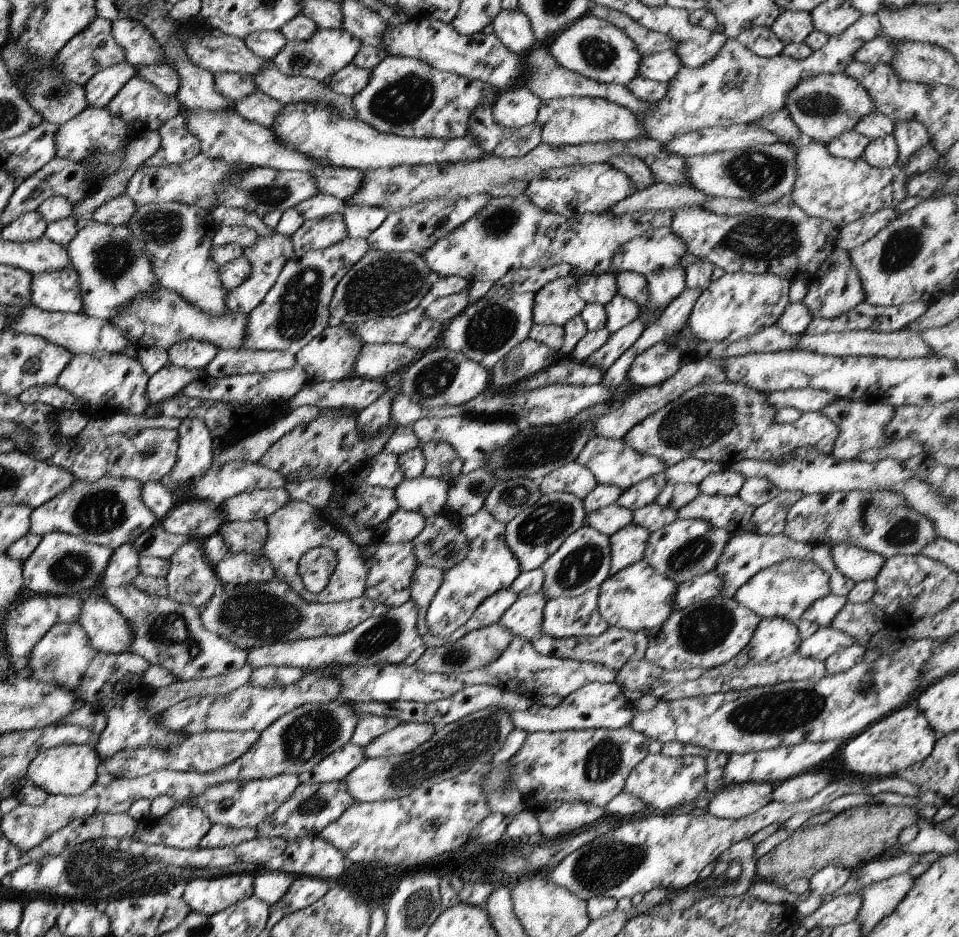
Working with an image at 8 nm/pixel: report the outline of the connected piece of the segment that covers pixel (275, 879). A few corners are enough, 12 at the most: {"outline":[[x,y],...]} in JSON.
{"outline":[[281,870],[257,872],[253,895],[270,906],[294,880]]}

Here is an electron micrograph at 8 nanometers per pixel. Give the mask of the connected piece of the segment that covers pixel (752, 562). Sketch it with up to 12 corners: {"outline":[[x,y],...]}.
{"outline":[[735,532],[714,572],[729,599],[757,572],[810,558],[812,546],[777,535]]}

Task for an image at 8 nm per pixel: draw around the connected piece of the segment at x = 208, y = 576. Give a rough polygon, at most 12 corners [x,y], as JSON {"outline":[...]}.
{"outline":[[202,542],[171,554],[166,598],[199,610],[219,583]]}

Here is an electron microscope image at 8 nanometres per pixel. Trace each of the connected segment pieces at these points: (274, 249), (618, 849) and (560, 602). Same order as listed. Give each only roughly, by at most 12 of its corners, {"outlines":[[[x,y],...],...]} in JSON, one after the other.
{"outlines":[[[259,237],[242,250],[247,279],[228,292],[226,308],[247,315],[293,257],[290,238]],[[899,776],[830,781],[730,820],[646,812],[566,855],[580,900],[677,891],[737,842],[847,794],[916,797]],[[596,587],[575,597],[547,599],[539,633],[597,637],[608,625]]]}

